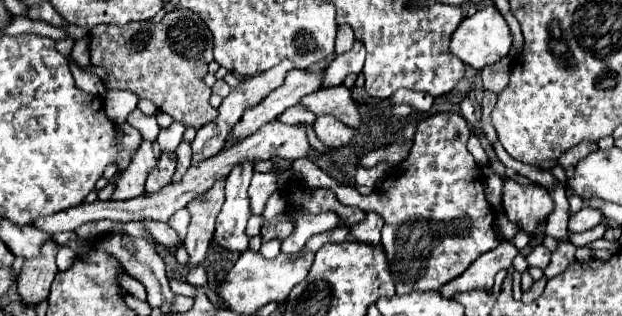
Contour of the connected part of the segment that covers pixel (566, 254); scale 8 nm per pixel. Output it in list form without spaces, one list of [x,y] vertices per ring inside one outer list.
[[[560,242],[560,244],[558,244],[558,250],[552,254],[550,266],[544,270],[546,278],[550,280],[550,278],[562,274],[568,266],[572,266],[572,264],[576,262],[576,256],[574,256],[574,254],[576,254],[576,246],[574,246],[574,244],[570,244],[570,242]]]

